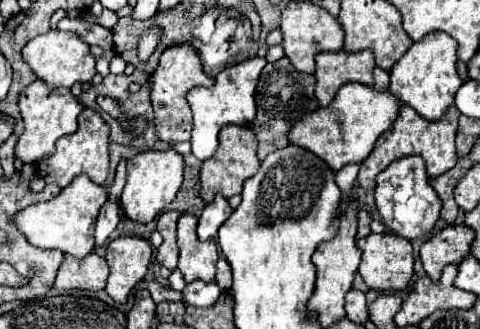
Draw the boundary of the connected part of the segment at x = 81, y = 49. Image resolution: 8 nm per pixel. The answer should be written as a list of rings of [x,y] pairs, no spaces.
[[[48,31],[46,35],[38,35],[30,43],[26,43],[26,47],[22,49],[22,57],[36,73],[36,77],[46,81],[46,85],[52,89],[70,89],[74,83],[88,83],[96,75],[90,45],[86,45],[72,31]]]

